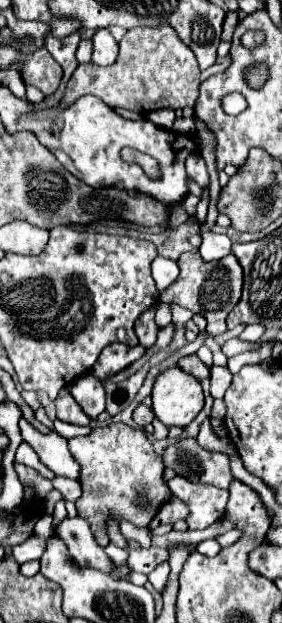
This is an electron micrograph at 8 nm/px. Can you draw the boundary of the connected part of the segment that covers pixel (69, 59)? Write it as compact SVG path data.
M71 33L67 35L65 39L55 39L53 35L49 35L45 39L45 45L51 47L51 55L55 57L55 61L61 65L63 69L63 79L61 79L61 85L65 85L65 81L71 77L71 73L75 71L75 67L79 65L77 59L75 59L75 49L77 49L77 43L79 43L79 33Z

